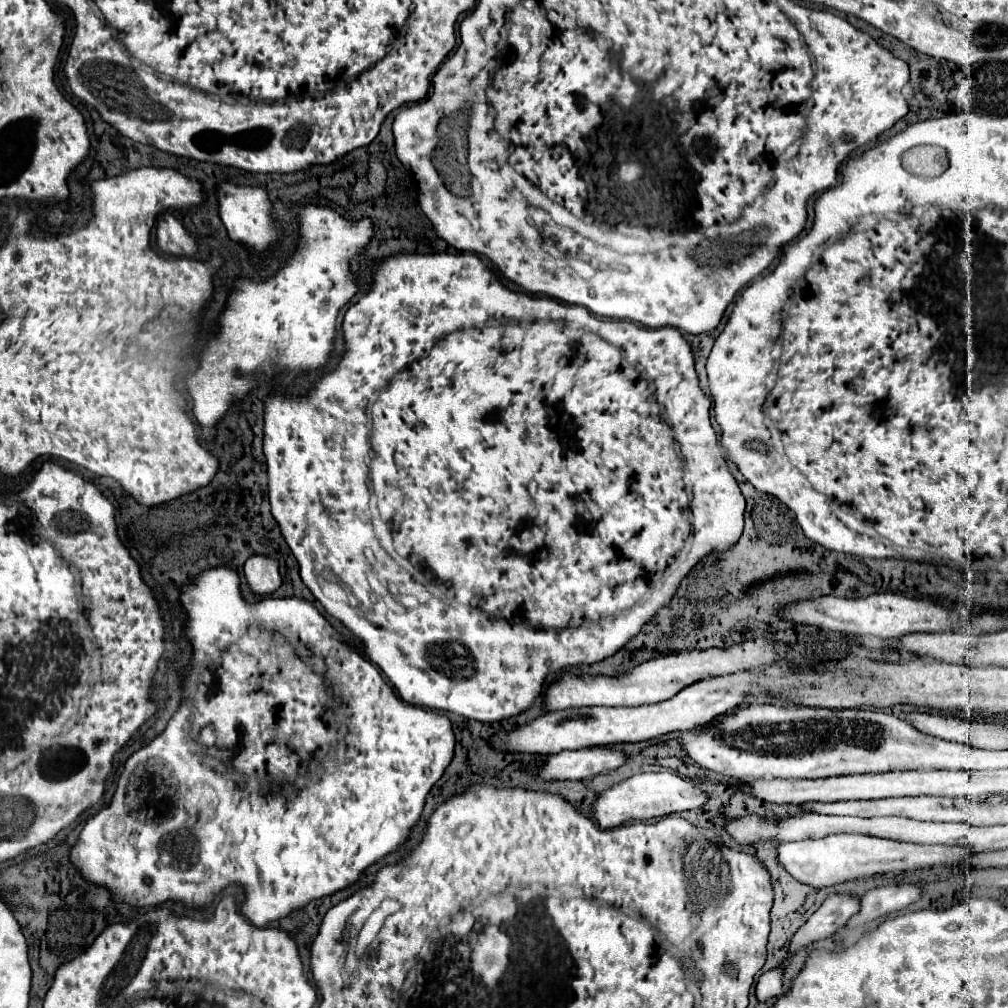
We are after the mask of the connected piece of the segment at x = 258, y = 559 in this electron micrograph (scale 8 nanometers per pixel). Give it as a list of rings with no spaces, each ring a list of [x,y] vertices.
[[[253,555],[247,559],[245,577],[255,595],[271,595],[281,585],[279,575],[279,563],[273,557],[267,555]]]

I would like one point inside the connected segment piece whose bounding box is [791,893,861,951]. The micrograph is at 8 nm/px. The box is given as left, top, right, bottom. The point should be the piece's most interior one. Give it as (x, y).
(837, 910)

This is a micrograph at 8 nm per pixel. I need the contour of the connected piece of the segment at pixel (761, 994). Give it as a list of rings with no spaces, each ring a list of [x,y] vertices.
[[[779,969],[767,971],[759,977],[759,983],[757,983],[757,999],[759,1001],[767,1001],[767,999],[777,997],[781,993],[785,993],[785,981],[781,979]]]

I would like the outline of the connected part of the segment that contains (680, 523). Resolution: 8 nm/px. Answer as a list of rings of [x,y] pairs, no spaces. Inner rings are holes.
[[[397,253],[397,255],[391,255],[391,257],[387,257],[387,259],[379,261],[379,263],[375,263],[375,267],[371,269],[371,273],[373,273],[371,289],[361,297],[361,301],[357,301],[355,305],[351,305],[351,307],[347,309],[347,313],[345,313],[345,319],[343,319],[343,339],[345,339],[347,349],[345,349],[343,357],[339,359],[337,367],[335,367],[333,371],[329,371],[329,373],[323,373],[323,375],[313,383],[313,387],[309,389],[307,395],[297,395],[297,397],[287,397],[287,395],[285,395],[285,397],[283,397],[283,393],[271,393],[271,395],[267,395],[267,397],[263,399],[263,403],[265,403],[265,415],[263,415],[263,419],[265,419],[265,425],[263,425],[263,453],[265,453],[265,461],[267,461],[267,475],[269,475],[269,503],[271,503],[271,515],[273,515],[275,521],[279,523],[281,535],[283,535],[283,539],[287,541],[289,549],[293,551],[293,555],[295,555],[295,559],[297,559],[297,563],[299,563],[303,583],[305,583],[305,585],[309,587],[309,591],[321,601],[321,605],[325,607],[325,611],[327,611],[329,615],[333,615],[335,619],[339,619],[339,621],[341,621],[341,623],[343,623],[355,637],[361,637],[361,641],[365,643],[365,653],[367,653],[367,657],[369,657],[373,663],[377,663],[377,665],[381,667],[381,671],[383,671],[383,673],[387,675],[387,679],[393,683],[393,687],[397,689],[397,693],[401,695],[403,701],[413,703],[413,705],[421,705],[421,707],[431,707],[431,709],[451,711],[451,713],[455,713],[455,715],[461,715],[461,717],[465,717],[465,719],[475,719],[475,721],[481,721],[481,723],[495,723],[495,721],[503,721],[503,719],[509,719],[509,717],[517,717],[519,713],[527,711],[527,709],[535,703],[535,699],[541,695],[545,677],[547,677],[549,673],[565,671],[565,669],[569,669],[569,667],[577,667],[577,665],[583,665],[583,663],[585,663],[585,665],[599,663],[599,661],[603,661],[603,659],[615,655],[621,647],[625,647],[625,643],[627,643],[631,637],[639,635],[639,631],[645,627],[645,623],[649,623],[649,621],[657,615],[657,611],[659,611],[661,607],[669,605],[669,601],[671,601],[673,595],[677,593],[679,583],[683,581],[683,577],[689,575],[689,571],[691,571],[699,561],[703,561],[709,553],[715,553],[715,551],[717,551],[717,553],[723,553],[723,551],[727,551],[731,545],[735,545],[735,543],[739,541],[741,533],[743,533],[745,499],[743,499],[743,495],[741,495],[741,491],[739,491],[737,481],[733,479],[733,475],[731,475],[729,469],[727,469],[725,449],[723,449],[723,447],[719,445],[719,441],[715,439],[715,431],[713,431],[711,419],[709,419],[711,401],[709,401],[709,399],[705,397],[705,393],[699,389],[699,381],[697,381],[697,373],[695,373],[695,359],[693,359],[691,347],[689,347],[689,343],[683,339],[683,335],[681,335],[677,329],[673,329],[673,327],[663,327],[663,329],[641,329],[641,327],[637,327],[635,323],[629,323],[629,321],[607,321],[607,341],[605,341],[605,339],[603,339],[603,321],[597,319],[597,317],[593,317],[587,309],[575,307],[575,305],[565,305],[565,303],[559,303],[559,301],[549,299],[549,297],[533,297],[533,295],[527,295],[527,293],[523,293],[523,291],[509,289],[509,287],[501,281],[501,277],[499,277],[497,273],[493,273],[493,271],[485,265],[485,261],[479,259],[479,255],[475,255],[475,253],[459,253],[459,255],[451,255],[451,253],[427,253],[427,255],[417,255],[417,253]],[[673,433],[675,433],[675,441],[677,441],[677,445],[679,445],[679,449],[681,449],[681,457],[685,459],[685,469],[689,471],[691,483],[688,479],[684,479],[683,469],[681,469],[681,459],[679,459],[679,455],[675,453],[675,445],[673,445]],[[433,481],[437,481],[435,485],[439,485],[439,487],[433,485],[433,489],[437,489],[437,491],[427,493],[427,489],[429,489],[429,485],[431,485]],[[409,559],[417,559],[421,565],[425,565],[425,567],[429,569],[429,573],[433,575],[434,582],[432,580],[428,583],[421,568],[414,566]]]

